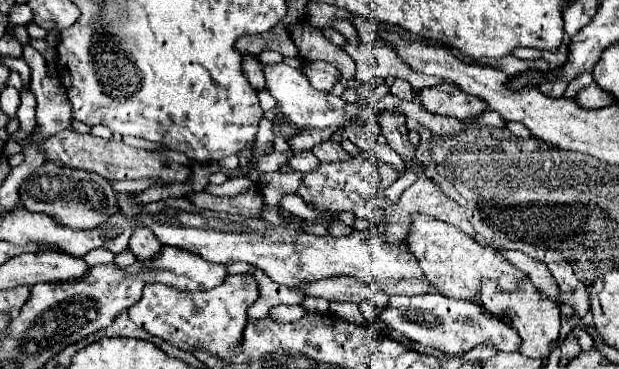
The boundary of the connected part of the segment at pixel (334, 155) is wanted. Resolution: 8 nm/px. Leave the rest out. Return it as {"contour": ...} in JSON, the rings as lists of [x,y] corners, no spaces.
{"contour":[[[323,141],[323,143],[315,145],[313,147],[313,155],[321,163],[341,163],[341,161],[353,159],[347,151],[343,151],[343,147],[339,143],[331,143],[331,141]]]}

